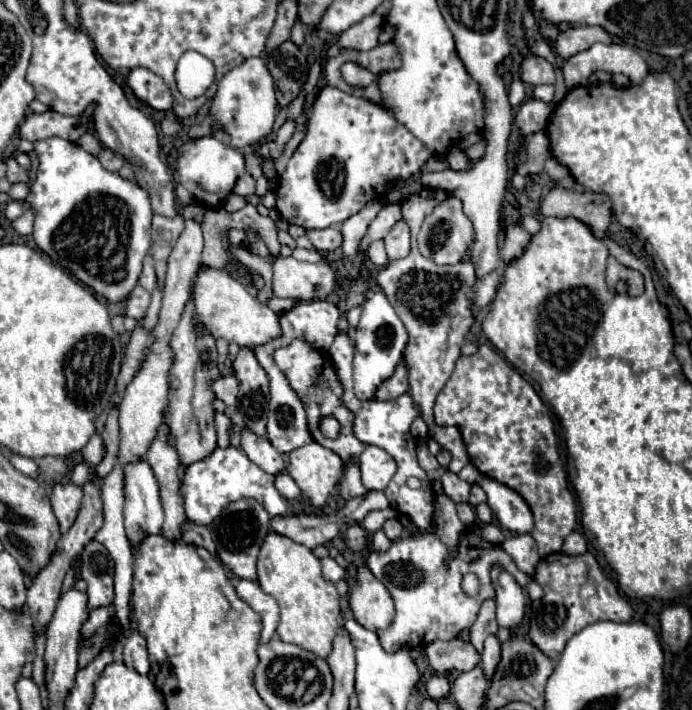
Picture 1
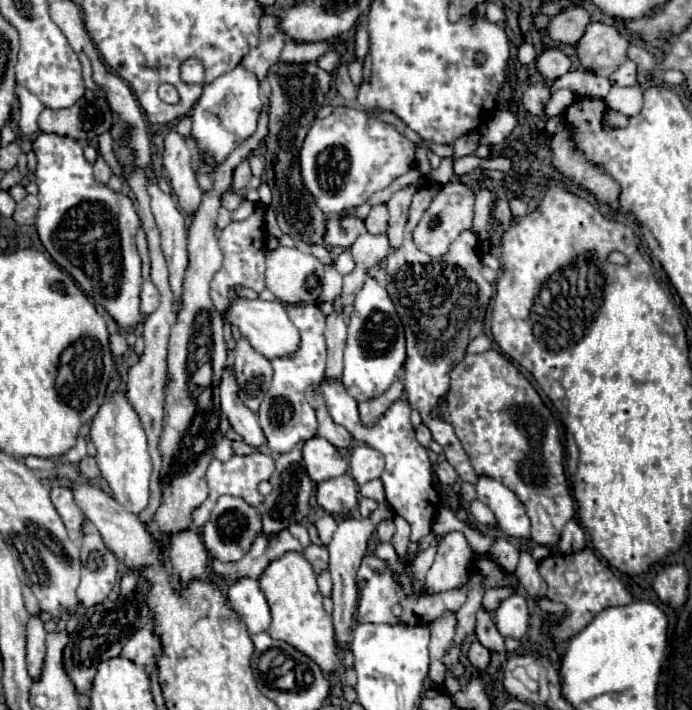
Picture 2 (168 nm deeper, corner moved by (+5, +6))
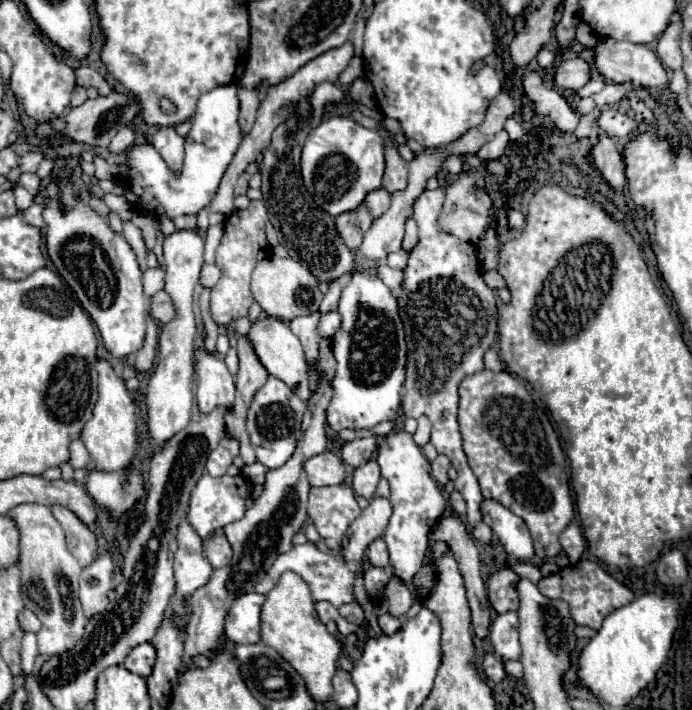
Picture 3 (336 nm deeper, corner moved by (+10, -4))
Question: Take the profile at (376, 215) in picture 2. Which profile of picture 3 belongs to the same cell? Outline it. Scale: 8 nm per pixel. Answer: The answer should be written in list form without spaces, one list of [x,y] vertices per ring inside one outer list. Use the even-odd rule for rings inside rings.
[[[382,188],[374,190],[374,192],[370,192],[370,196],[366,196],[364,204],[366,204],[366,208],[370,208],[372,218],[378,218],[390,208],[390,194]]]

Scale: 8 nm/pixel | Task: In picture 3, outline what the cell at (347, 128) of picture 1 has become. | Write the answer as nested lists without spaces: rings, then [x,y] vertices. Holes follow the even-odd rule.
[[[330,116],[316,126],[302,148],[302,180],[314,202],[330,212],[330,216],[340,216],[352,212],[362,204],[366,194],[382,188],[382,176],[386,170],[386,144],[384,138],[370,128],[360,126],[346,116]]]

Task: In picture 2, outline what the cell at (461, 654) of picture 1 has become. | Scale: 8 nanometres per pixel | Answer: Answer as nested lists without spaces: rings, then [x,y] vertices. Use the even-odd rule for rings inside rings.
[[[475,640],[475,642],[471,644],[471,648],[469,648],[469,662],[471,662],[475,668],[485,670],[485,668],[489,666],[489,662],[491,662],[491,652]]]

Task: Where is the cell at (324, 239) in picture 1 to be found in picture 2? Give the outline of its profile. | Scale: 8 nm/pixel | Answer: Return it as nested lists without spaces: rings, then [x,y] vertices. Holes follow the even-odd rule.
[[[345,210],[345,220],[341,216],[331,216],[327,220],[327,238],[325,244],[329,246],[341,246],[341,248],[349,248],[355,238],[365,230],[365,222],[361,218],[353,216],[353,210]]]

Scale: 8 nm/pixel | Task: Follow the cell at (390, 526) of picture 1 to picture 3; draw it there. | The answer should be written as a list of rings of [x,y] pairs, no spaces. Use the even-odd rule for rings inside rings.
[[[376,538],[368,548],[368,560],[372,566],[386,566],[388,564],[388,548],[382,538]]]

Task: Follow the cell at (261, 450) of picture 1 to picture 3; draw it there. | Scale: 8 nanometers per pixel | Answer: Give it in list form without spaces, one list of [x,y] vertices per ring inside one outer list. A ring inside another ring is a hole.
[[[202,350],[194,352],[196,374],[198,374],[198,406],[202,412],[212,412],[214,408],[234,410],[236,406],[236,388],[234,378],[228,372],[224,360],[208,356]]]

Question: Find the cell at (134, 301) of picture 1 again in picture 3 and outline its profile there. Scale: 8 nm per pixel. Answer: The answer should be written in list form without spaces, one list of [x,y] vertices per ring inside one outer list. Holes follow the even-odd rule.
[[[160,290],[158,294],[154,294],[154,296],[150,298],[150,316],[152,316],[156,322],[160,322],[160,324],[170,322],[170,320],[174,318],[172,300],[170,300],[170,296],[168,296],[164,290]]]

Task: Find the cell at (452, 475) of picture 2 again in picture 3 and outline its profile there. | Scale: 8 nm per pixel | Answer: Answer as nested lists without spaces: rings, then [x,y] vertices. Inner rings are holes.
[[[438,456],[432,462],[432,476],[440,486],[446,486],[448,482],[448,466],[450,466],[450,460],[446,456]]]

